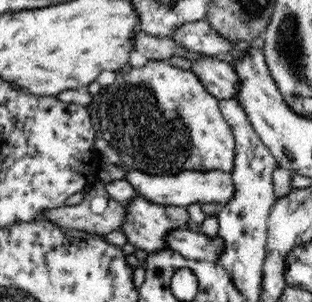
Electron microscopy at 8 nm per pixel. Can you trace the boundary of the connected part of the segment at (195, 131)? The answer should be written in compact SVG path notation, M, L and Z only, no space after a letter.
M148 60L148 62L141 67L133 67L126 65L116 74L114 83L109 86L104 86L95 94L90 104L86 107L90 115L90 122L94 125L96 131L96 140L94 141L94 149L100 160L109 165L125 165L130 170L144 172L152 175L176 175L180 172L187 172L188 170L197 172L211 172L212 170L222 170L226 173L231 173L234 167L235 158L235 138L230 124L224 119L219 108L219 99L216 99L207 89L202 85L199 77L192 70L184 70L172 66L172 64L163 60Z

